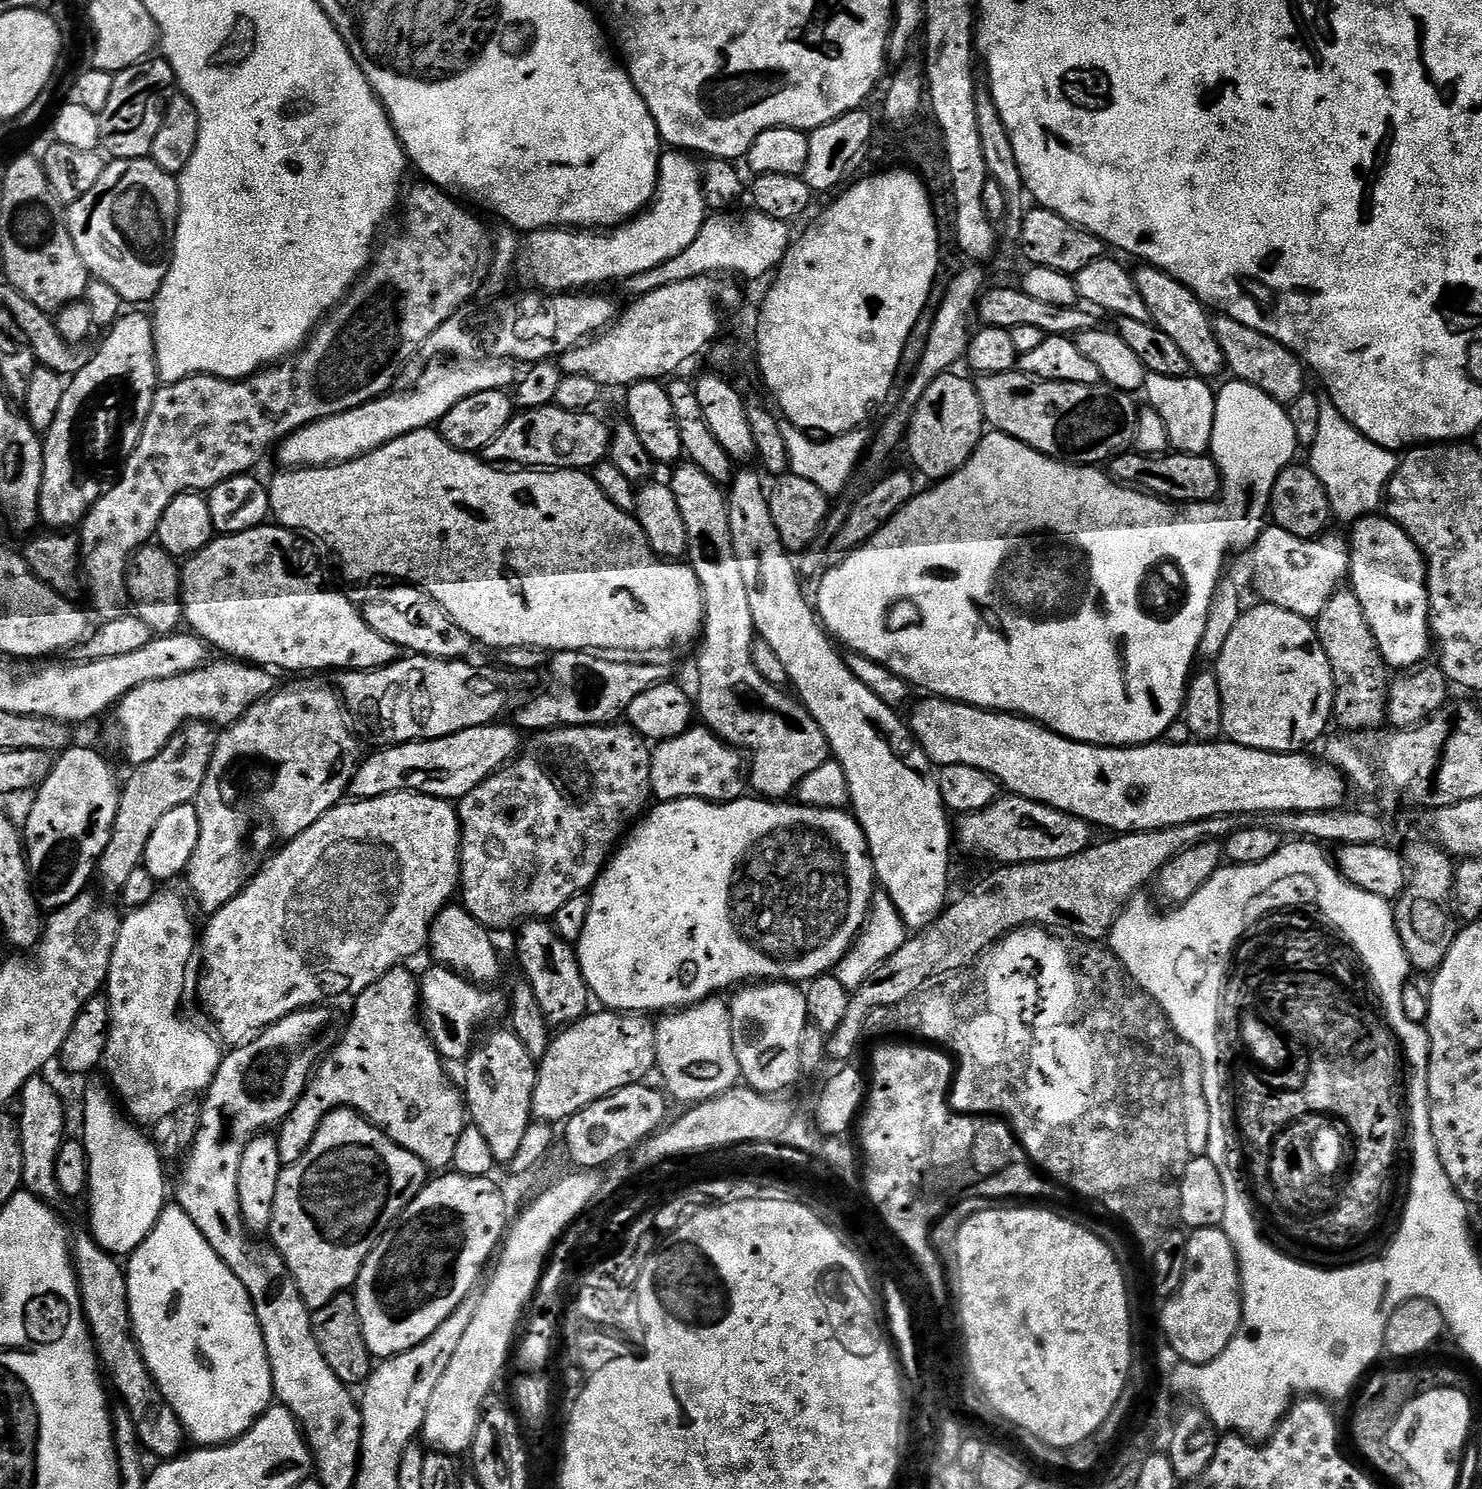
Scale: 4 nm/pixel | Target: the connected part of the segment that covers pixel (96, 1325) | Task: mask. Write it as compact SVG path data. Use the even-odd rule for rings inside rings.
M84 1230L84 1232L75 1233L74 1239L70 1244L70 1251L72 1253L72 1263L76 1269L76 1281L78 1282L78 1286L80 1287L80 1297L82 1298L82 1308L84 1310L84 1317L86 1318L86 1322L88 1323L88 1329L92 1334L92 1341L94 1342L94 1346L96 1347L96 1354L100 1358L100 1366L101 1369L106 1373L107 1379L110 1381L111 1387L114 1389L116 1387L116 1392L120 1395L120 1400L122 1403L123 1411L126 1411L130 1414L130 1418L134 1422L134 1426L138 1430L138 1434L140 1435L141 1445L149 1453L153 1452L154 1455L160 1456L156 1458L175 1458L181 1453L185 1451L184 1448L184 1440L186 1441L186 1433L184 1427L182 1426L182 1422L178 1418L178 1414L174 1414L174 1410L170 1406L170 1402L166 1402L166 1398L162 1394L162 1390L157 1386L156 1379L150 1374L150 1370L146 1366L146 1358L142 1354L142 1350L140 1349L140 1344L136 1340L136 1332L132 1328L132 1315L130 1314L130 1302L128 1301L128 1277L126 1275L126 1268L123 1263L119 1264L117 1257L105 1250L103 1246L100 1245L92 1236L91 1231Z

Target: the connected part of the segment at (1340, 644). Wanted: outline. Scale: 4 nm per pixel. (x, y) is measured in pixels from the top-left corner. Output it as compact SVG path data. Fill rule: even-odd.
M1341 587L1339 592L1326 602L1326 610L1314 621L1316 637L1326 650L1330 662L1330 674L1334 682L1334 702L1332 714L1337 729L1348 734L1364 734L1376 730L1385 723L1388 714L1388 689L1390 687L1390 669L1378 650L1374 630L1366 622L1362 602L1358 602L1351 587Z

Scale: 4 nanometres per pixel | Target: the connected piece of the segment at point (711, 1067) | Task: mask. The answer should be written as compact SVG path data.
M709 998L700 1004L661 1015L655 1021L656 1068L664 1079L667 1095L673 1101L681 1100L684 1106L691 1106L737 1087L741 1075L734 1054L728 1005L727 999Z

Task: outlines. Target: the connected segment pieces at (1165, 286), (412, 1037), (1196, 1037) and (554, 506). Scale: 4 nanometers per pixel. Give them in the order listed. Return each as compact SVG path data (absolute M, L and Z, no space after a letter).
M1140 266L1140 269L1135 269L1134 279L1138 294L1142 294L1142 302L1146 302L1146 310L1150 310L1152 315L1151 323L1170 334L1170 338L1174 338L1174 343L1182 349L1182 354L1190 358L1192 372L1201 378L1213 378L1220 371L1223 373L1226 365L1222 346L1218 346L1216 325L1209 309L1196 299L1196 295L1182 282L1168 276L1159 268Z
M408 966L391 968L386 975L378 978L378 982L362 990L353 1004L356 1005L352 1008L348 1029L345 1032L343 1029L336 1047L320 1061L312 1079L308 1081L308 1089L296 1103L295 1110L279 1125L276 1141L281 1165L287 1166L302 1158L314 1138L316 1128L334 1109L353 1108L370 1123L381 1128L395 1144L422 1158L429 1169L451 1169L458 1138L462 1138L462 1130L466 1126L466 1101L461 1089L457 1085L455 1088L451 1078L444 1073L445 1061L422 1027L418 1015L422 1005L417 973L412 973Z
M1288 842L1278 850L1278 854L1274 854L1274 858L1266 858L1266 862L1258 862L1254 866L1246 866L1245 864L1232 864L1231 866L1221 866L1219 870L1212 875L1208 881L1195 892L1185 904L1173 907L1165 916L1155 916L1148 908L1140 908L1139 899L1133 898L1129 900L1127 908L1121 912L1120 917L1114 922L1112 931L1108 933L1107 943L1112 943L1112 952L1117 961L1124 965L1125 972L1135 980L1137 986L1144 992L1149 992L1158 1002L1158 1006L1165 1014L1168 1015L1168 1021L1172 1023L1172 1030L1183 1043L1194 1046L1194 1050L1198 1050L1198 1054L1202 1054L1202 1062L1204 1063L1204 1089L1208 1095L1209 1101L1220 1102L1220 1068L1216 1068L1216 992L1220 992L1220 976L1224 976L1224 960L1228 960L1228 948L1232 948L1232 940L1236 940L1236 936L1240 936L1240 932L1244 932L1244 924L1256 924L1256 920L1260 920L1260 916L1264 916L1264 912L1268 912L1268 920L1272 920L1272 924L1280 924L1280 880L1284 880L1284 876L1292 876L1292 872L1296 872L1296 876L1300 876L1300 872L1306 873L1309 878L1315 878L1320 883L1322 890L1322 898L1324 900L1324 911L1326 916L1332 916L1332 920L1336 920L1336 924L1340 924L1340 936L1344 940L1356 940L1356 948L1360 948L1360 952L1364 952L1364 960L1368 960L1368 968L1372 968L1372 976L1376 976L1376 984L1380 984L1380 992L1384 992L1384 1004L1388 1004L1388 1016L1392 1016L1392 1024L1396 1024L1396 1028L1400 1028L1400 1032L1404 1032L1404 1040L1408 1040L1408 1044L1416 1044L1416 1040L1420 1040L1420 1036L1425 1029L1419 1024L1415 1024L1406 1018L1406 1013L1402 1010L1402 994L1403 988L1410 983L1408 972L1413 971L1412 963L1408 960L1406 950L1402 946L1402 942L1396 933L1396 913L1393 905L1389 901L1378 898L1374 894L1370 894L1366 890L1362 890L1358 886L1354 886L1341 876L1340 869L1336 867L1331 859L1324 857L1325 849L1316 842Z
M423 428L417 432L406 434L397 440L392 440L388 444L383 444L378 450L374 450L365 456L359 456L358 459L351 460L345 464L327 464L325 468L280 470L280 473L273 478L272 484L269 483L267 485L267 489L268 507L274 520L276 516L275 523L279 525L279 527L299 530L301 533L309 532L310 535L317 536L317 538L340 559L340 564L344 567L345 574L352 580L372 580L375 576L393 576L393 581L407 582L417 588L423 588L430 598L434 598L434 602L438 602L438 606L442 606L442 610L446 610L446 614L450 614L450 618L454 622L458 622L458 626L462 626L464 633L477 645L485 644L488 648L500 648L499 650L507 650L510 648L539 648L548 654L555 654L557 652L582 652L585 650L595 650L600 654L632 654L628 652L660 652L663 648L670 647L672 643L688 644L692 639L695 641L702 632L704 622L702 586L698 582L698 578L694 574L691 564L687 562L669 562L667 559L657 556L648 544L647 536L643 532L642 526L636 520L635 515L618 510L618 506L614 506L614 502L610 502L610 498L606 498L606 494L602 494L602 490L592 481L591 475L584 470L574 468L509 470L504 466L490 464L479 455L470 452L459 452L454 446L450 446L440 437L439 431L433 430L432 428Z

